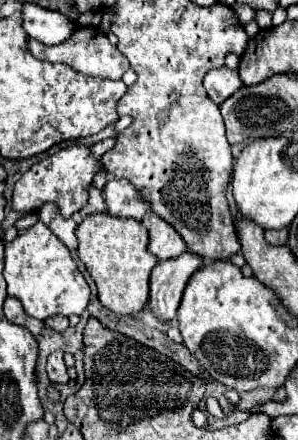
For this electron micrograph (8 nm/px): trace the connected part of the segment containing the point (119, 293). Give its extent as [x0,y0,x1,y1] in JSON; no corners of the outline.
[77,213,159,315]

